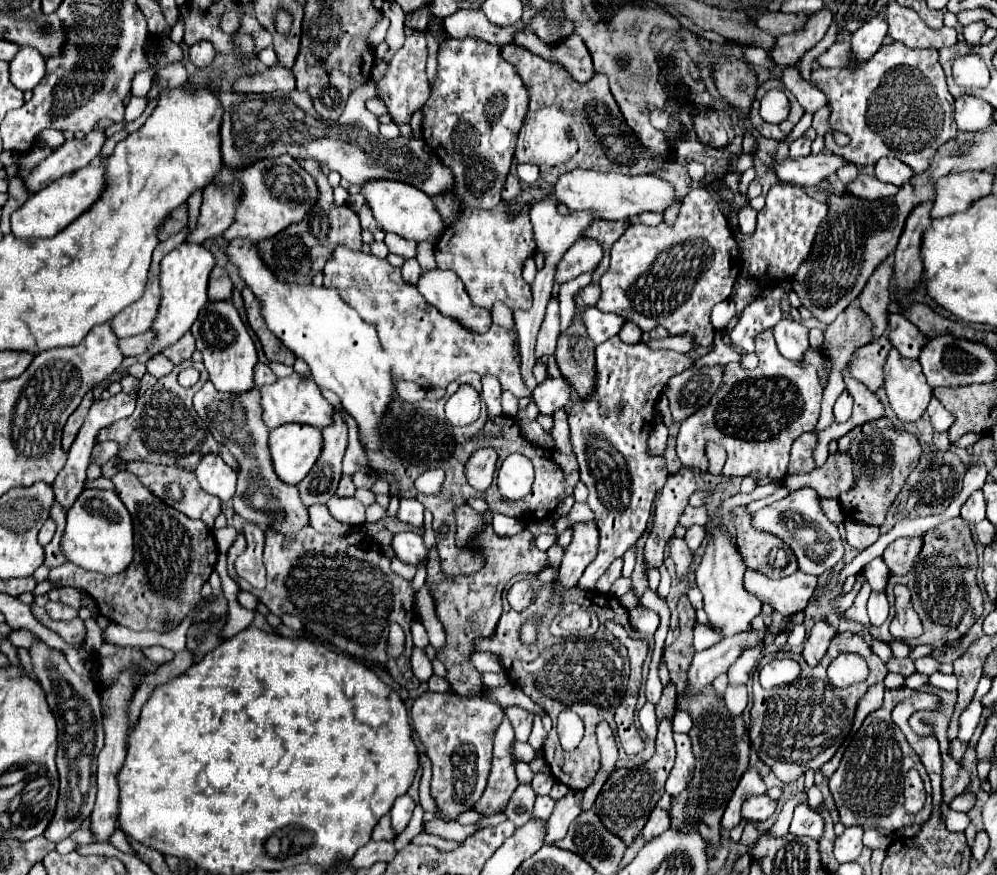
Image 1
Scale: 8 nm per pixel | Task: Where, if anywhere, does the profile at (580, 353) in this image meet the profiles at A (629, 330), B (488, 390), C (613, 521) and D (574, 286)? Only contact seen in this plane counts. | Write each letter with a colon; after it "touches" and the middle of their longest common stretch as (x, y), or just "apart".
A: apart
B: apart
C: touches (595, 375)
D: touches (568, 328)

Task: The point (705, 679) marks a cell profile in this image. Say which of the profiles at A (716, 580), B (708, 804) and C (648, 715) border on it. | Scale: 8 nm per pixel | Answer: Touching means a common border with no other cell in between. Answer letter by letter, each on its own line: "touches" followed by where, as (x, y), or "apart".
A: touches (737, 634)
B: touches (702, 689)
C: apart

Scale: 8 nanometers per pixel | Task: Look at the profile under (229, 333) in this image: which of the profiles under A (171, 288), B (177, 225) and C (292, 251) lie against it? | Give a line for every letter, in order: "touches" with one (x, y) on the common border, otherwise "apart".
A: touches (197, 316)
B: apart
C: apart

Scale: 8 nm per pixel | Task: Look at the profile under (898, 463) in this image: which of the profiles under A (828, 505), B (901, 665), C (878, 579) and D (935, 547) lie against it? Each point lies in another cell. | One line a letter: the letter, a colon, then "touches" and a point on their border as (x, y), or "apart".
A: touches (841, 508)
B: apart
C: apart
D: apart

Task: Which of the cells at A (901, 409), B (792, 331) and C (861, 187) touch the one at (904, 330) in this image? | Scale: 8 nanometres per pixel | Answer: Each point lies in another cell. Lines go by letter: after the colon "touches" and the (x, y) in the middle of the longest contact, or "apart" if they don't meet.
A: touches (903, 355)
B: apart
C: apart

